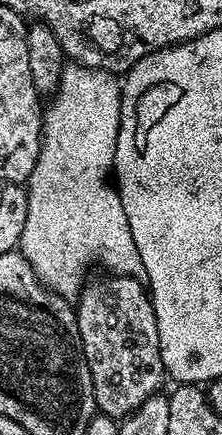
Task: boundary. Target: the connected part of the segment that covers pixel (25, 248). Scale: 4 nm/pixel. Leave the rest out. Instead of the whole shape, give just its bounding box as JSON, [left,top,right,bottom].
[19,63,146,299]

